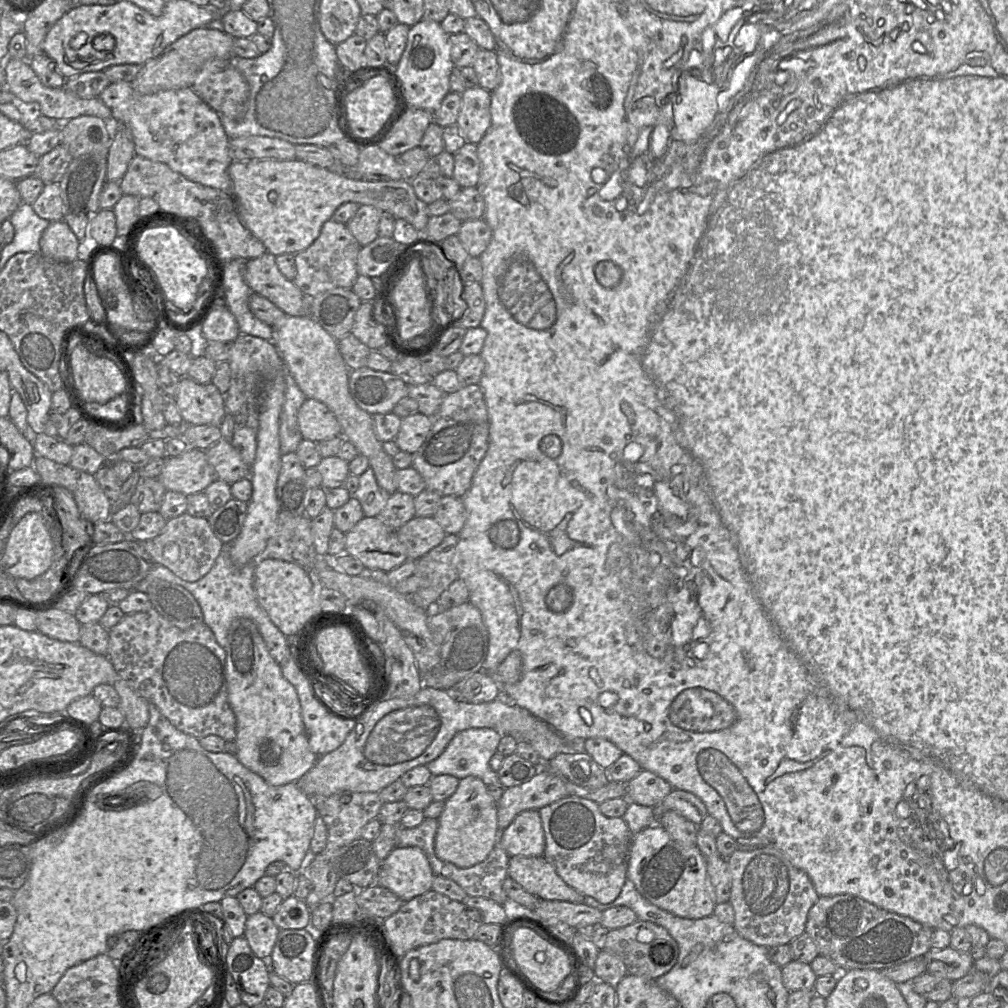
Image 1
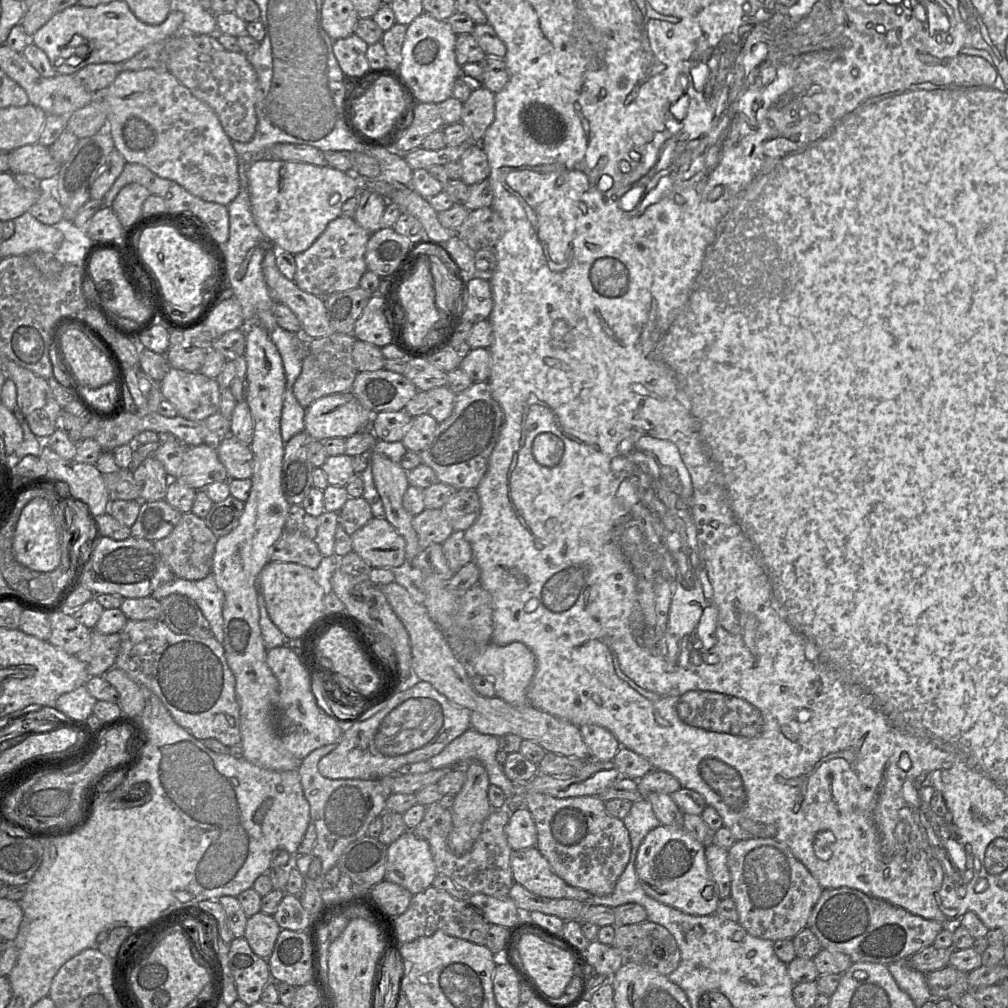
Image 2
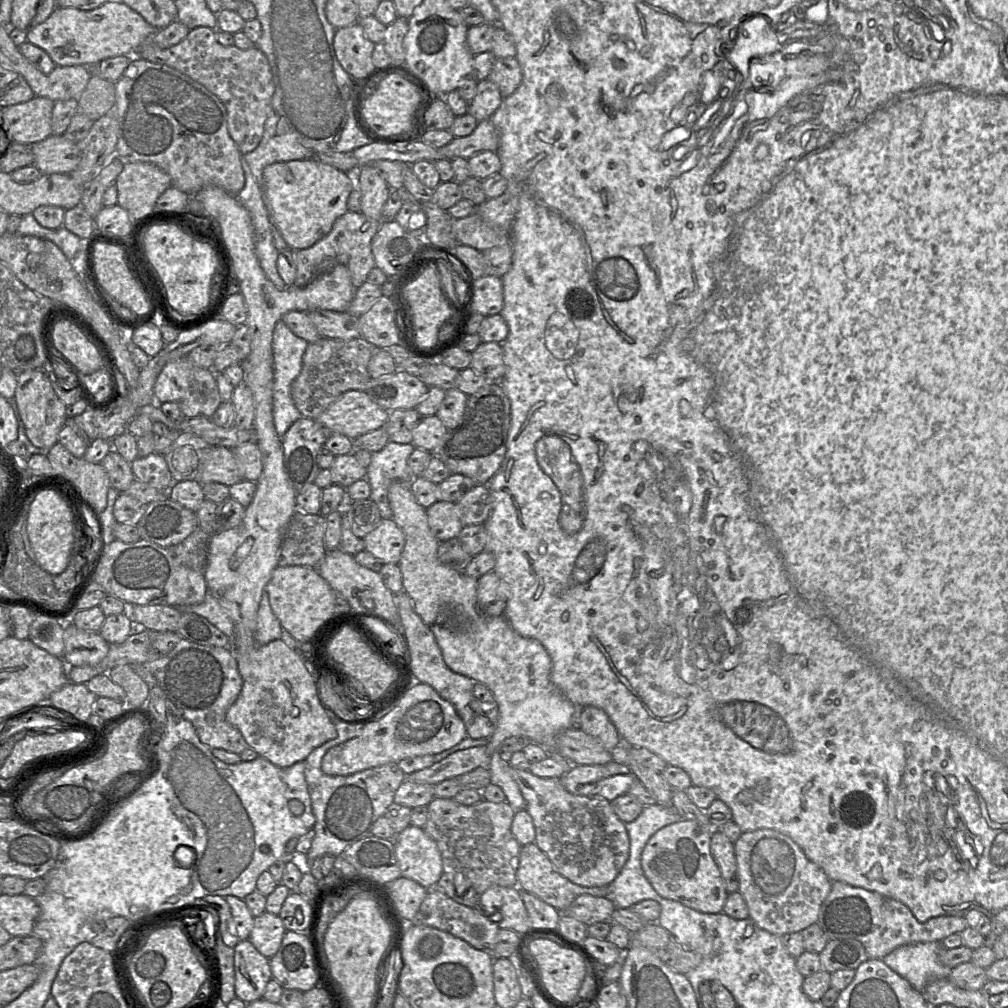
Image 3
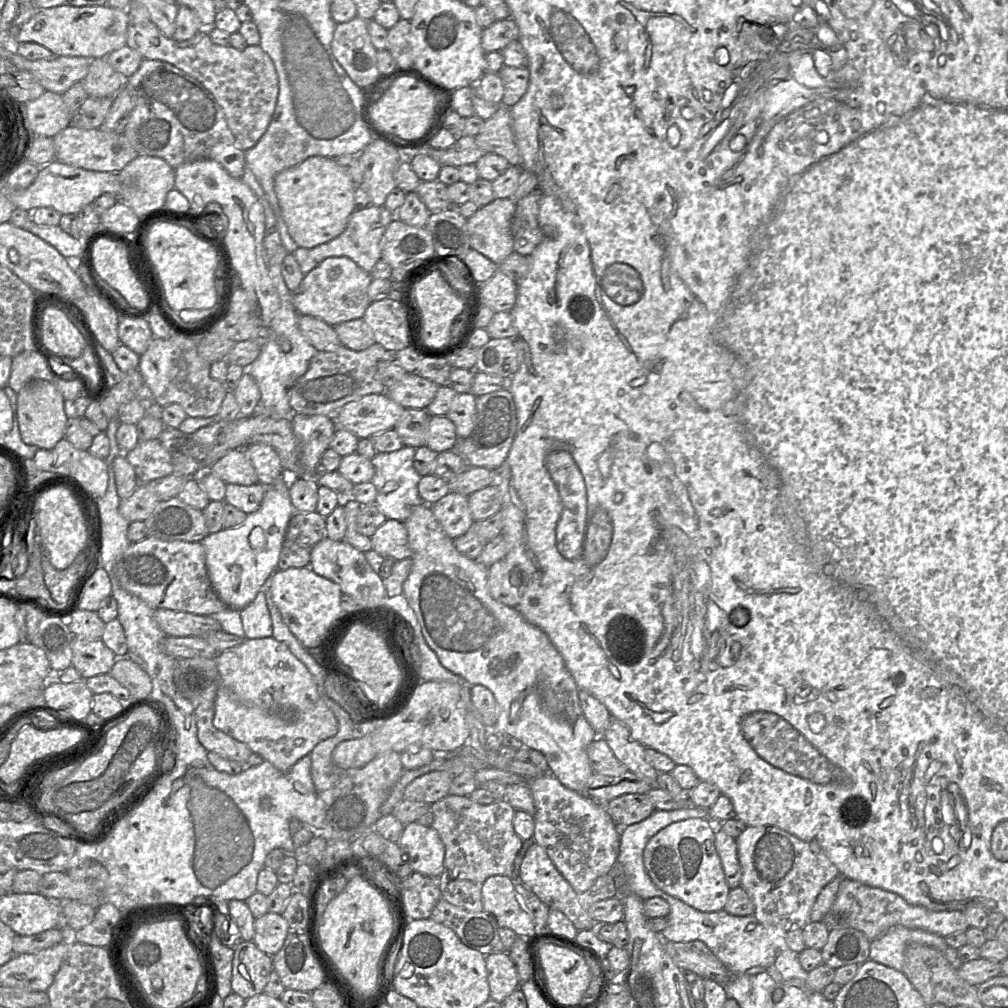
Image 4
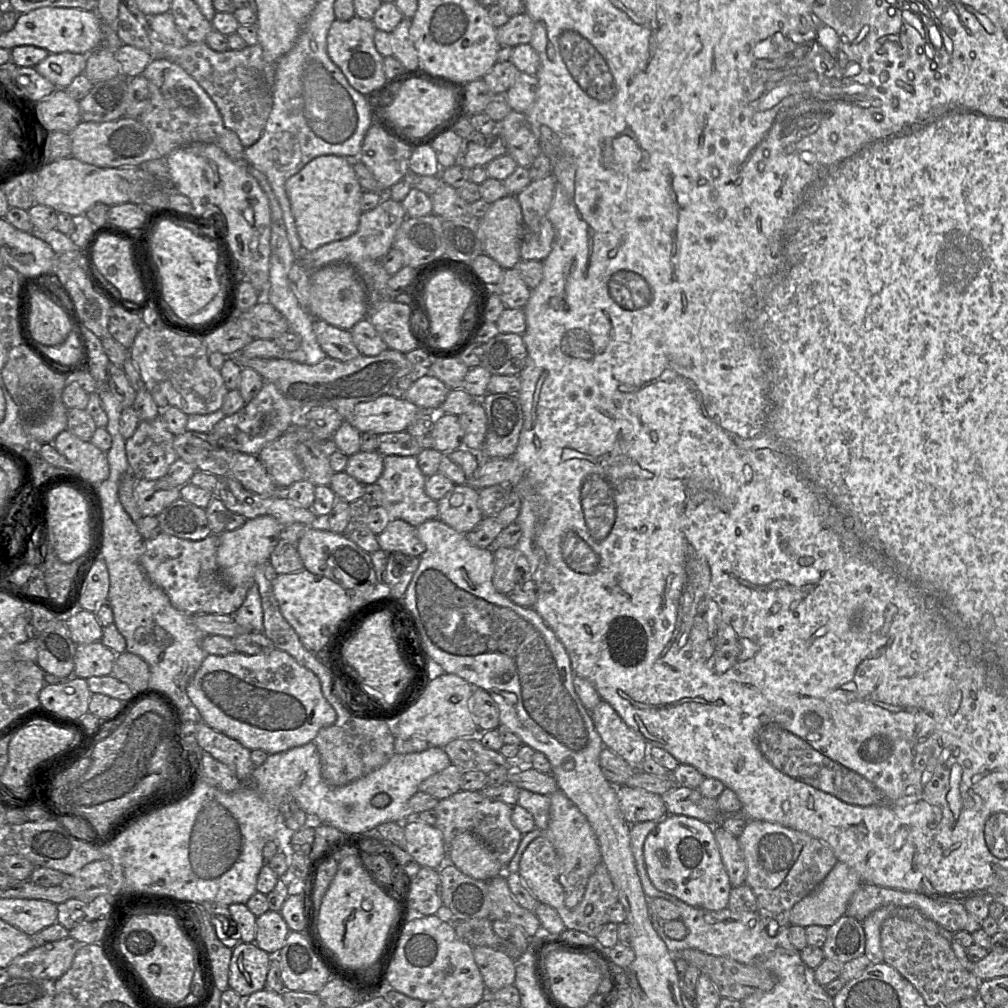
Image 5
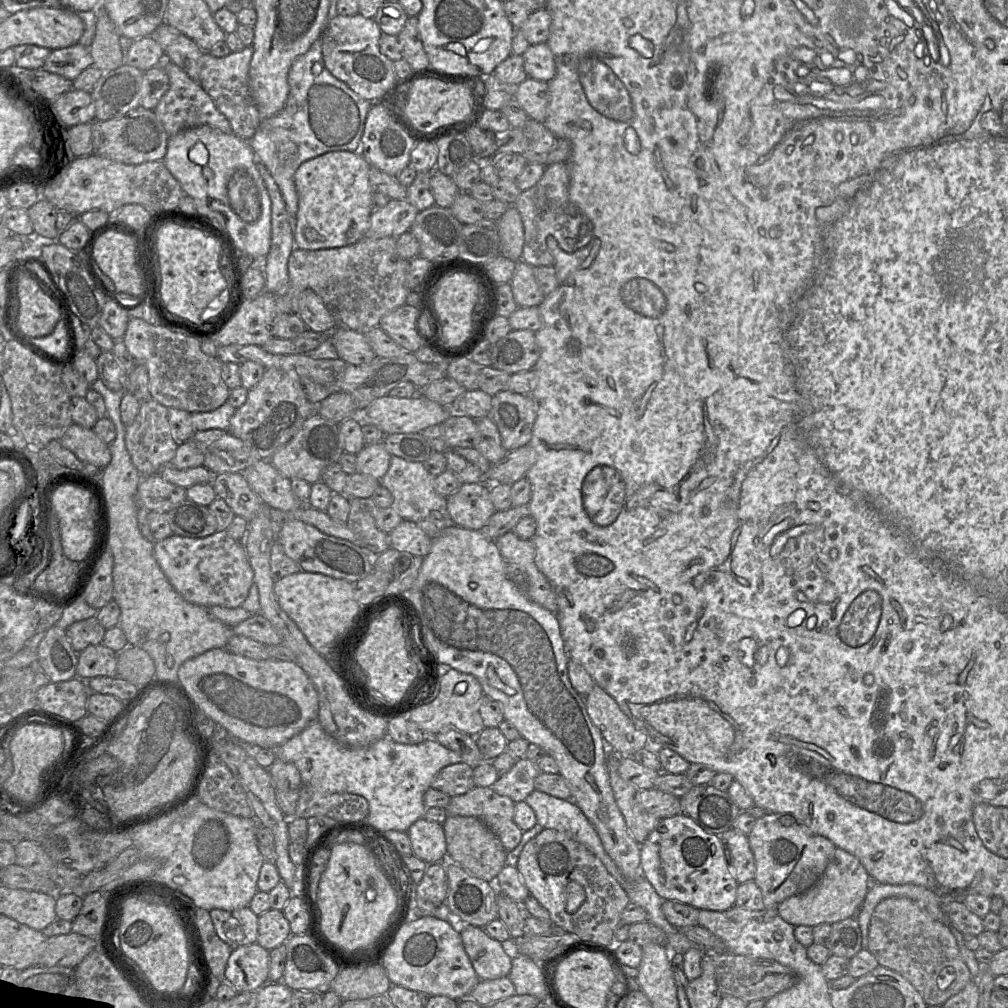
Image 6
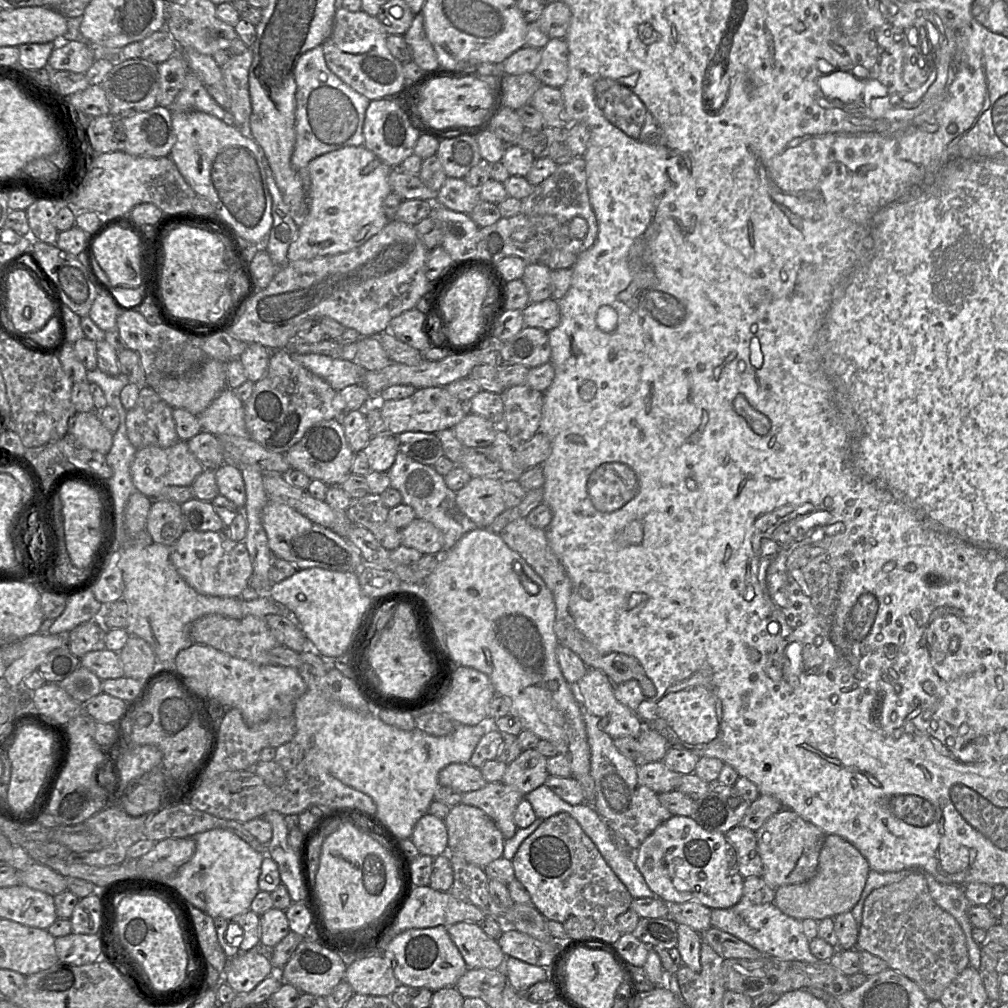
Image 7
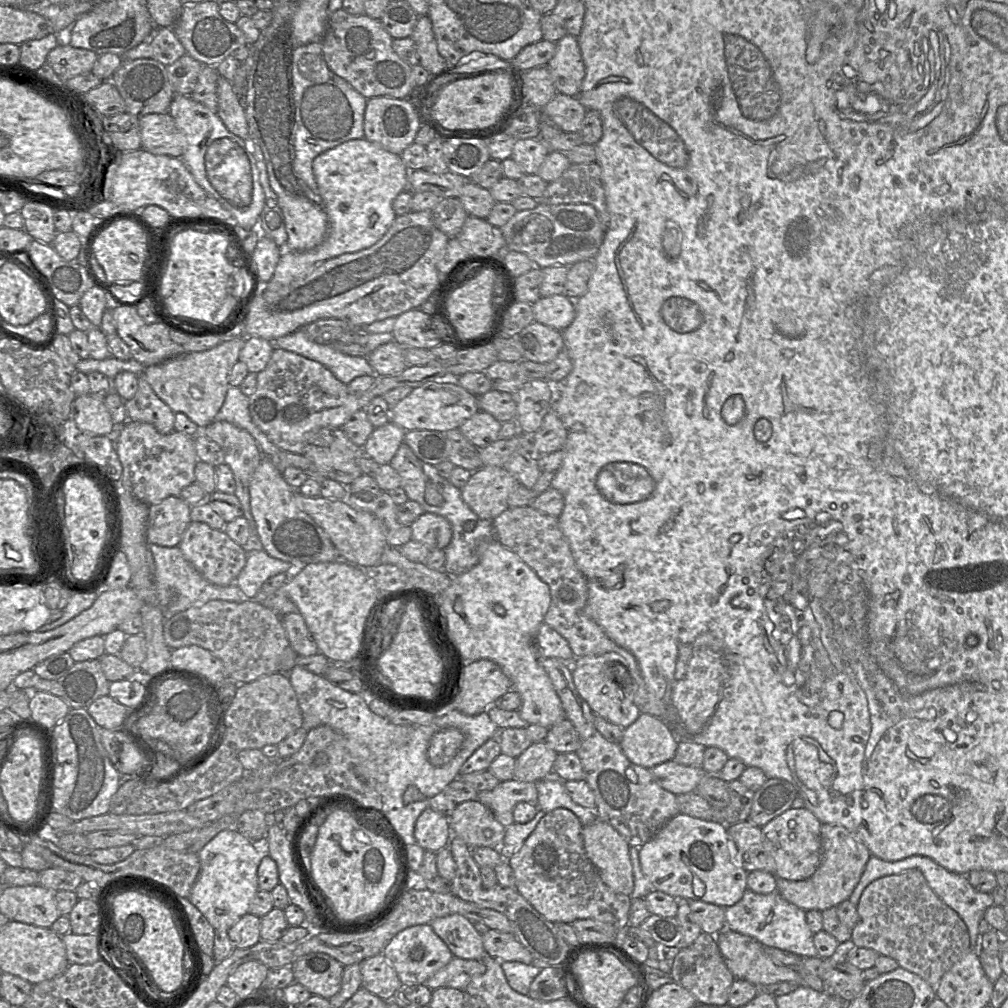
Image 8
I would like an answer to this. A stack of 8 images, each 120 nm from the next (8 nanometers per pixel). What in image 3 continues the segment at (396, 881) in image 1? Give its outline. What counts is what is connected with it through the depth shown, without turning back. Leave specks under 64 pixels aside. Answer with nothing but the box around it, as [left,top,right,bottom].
[393,825,444,889]

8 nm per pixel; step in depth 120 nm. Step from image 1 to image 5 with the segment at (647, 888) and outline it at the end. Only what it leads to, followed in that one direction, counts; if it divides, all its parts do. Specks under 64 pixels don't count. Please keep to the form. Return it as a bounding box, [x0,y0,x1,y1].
[643,815,732,911]

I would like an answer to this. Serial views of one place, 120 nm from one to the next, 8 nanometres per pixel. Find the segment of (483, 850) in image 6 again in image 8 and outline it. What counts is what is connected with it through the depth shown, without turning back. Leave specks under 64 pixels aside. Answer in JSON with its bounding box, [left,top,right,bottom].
[449,800,506,849]

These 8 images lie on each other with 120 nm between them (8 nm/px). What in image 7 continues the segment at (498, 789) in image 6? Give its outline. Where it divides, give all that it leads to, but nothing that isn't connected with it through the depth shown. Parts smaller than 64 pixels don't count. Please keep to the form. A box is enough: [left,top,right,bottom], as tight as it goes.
[502,749,548,795]

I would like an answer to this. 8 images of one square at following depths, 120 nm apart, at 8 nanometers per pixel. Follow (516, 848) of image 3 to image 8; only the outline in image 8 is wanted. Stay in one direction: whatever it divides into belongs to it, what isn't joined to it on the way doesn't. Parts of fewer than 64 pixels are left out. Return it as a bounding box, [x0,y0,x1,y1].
[477,780,536,827]

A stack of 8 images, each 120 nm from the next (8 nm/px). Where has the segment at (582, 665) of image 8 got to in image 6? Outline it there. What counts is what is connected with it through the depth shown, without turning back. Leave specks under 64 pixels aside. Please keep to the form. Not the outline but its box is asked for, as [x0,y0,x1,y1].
[584,684,652,756]

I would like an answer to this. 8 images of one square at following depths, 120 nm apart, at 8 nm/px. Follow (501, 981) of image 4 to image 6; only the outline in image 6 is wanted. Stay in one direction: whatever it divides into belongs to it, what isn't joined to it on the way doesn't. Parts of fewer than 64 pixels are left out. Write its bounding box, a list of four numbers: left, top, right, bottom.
[460,924,521,980]

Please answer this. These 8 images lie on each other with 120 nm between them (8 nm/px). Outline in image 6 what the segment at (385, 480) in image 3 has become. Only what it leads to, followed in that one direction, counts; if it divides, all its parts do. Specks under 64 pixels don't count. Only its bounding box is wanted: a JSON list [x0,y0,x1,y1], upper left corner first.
[380,455,456,539]

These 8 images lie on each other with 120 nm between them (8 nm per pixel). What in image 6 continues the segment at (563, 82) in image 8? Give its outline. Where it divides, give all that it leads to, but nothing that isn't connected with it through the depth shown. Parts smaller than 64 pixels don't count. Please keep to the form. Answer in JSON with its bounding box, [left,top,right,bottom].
[522,42,556,82]

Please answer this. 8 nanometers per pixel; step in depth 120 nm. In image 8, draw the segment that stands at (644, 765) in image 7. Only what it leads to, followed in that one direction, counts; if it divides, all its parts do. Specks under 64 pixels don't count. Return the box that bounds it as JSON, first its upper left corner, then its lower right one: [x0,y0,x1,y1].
[650,760,706,795]

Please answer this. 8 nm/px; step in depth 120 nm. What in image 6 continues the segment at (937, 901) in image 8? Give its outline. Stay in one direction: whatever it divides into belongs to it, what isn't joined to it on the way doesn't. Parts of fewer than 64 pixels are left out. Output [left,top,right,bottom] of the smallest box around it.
[868,897,973,1006]

